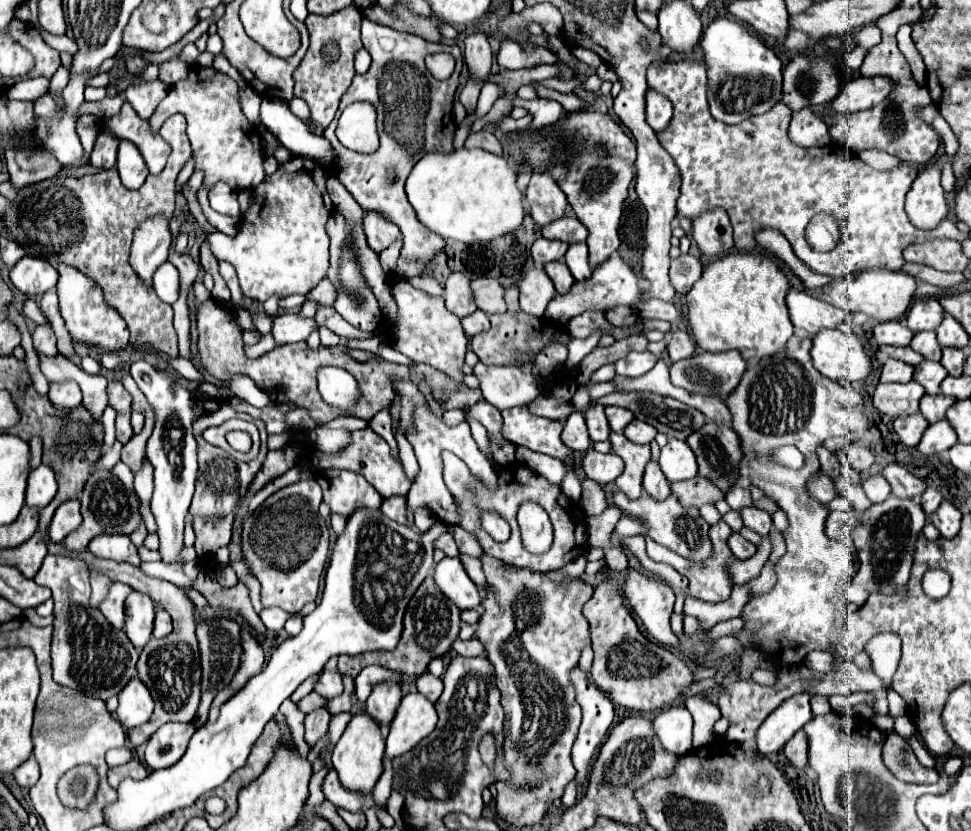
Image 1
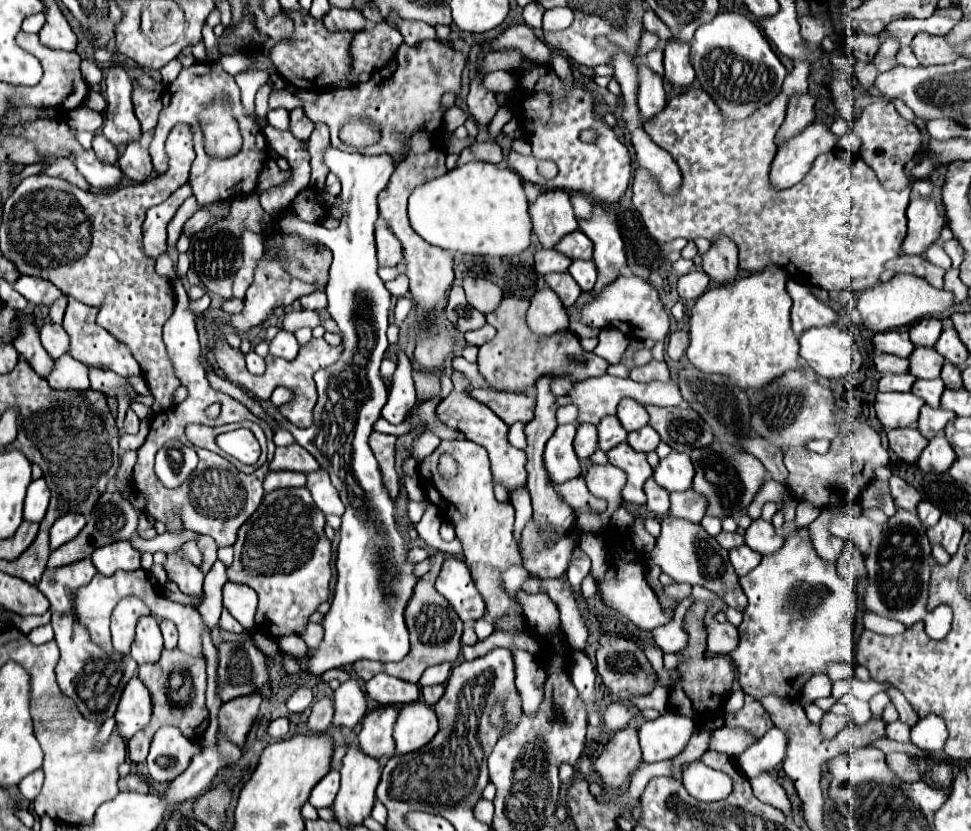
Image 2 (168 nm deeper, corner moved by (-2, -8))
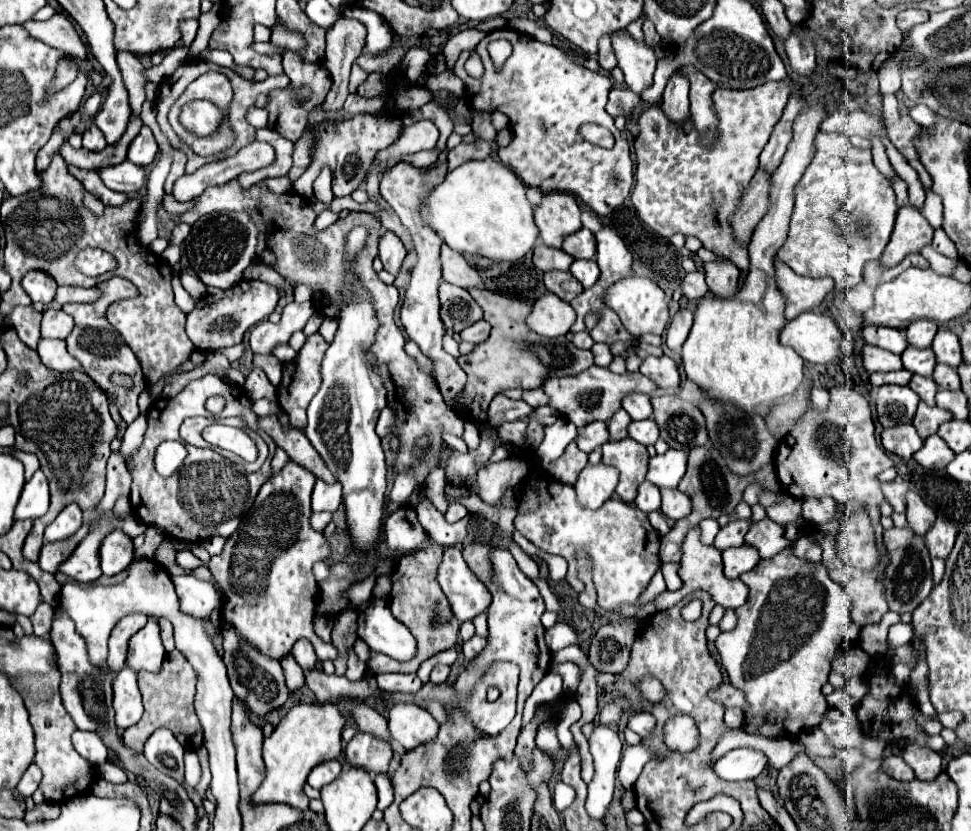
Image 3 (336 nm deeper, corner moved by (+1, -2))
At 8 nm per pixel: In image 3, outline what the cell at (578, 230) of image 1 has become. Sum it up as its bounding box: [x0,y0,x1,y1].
[562,228,596,260]

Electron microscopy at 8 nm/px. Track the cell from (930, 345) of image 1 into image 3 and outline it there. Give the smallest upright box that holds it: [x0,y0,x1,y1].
[902,346,936,376]

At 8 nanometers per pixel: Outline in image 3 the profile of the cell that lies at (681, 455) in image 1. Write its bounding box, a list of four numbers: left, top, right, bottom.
[646,448,686,488]

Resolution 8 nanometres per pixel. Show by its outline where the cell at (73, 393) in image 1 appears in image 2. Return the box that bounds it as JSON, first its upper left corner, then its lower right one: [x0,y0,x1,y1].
[47,354,89,392]

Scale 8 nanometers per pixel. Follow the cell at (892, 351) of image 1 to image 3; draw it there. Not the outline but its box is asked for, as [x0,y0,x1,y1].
[862,346,902,374]

